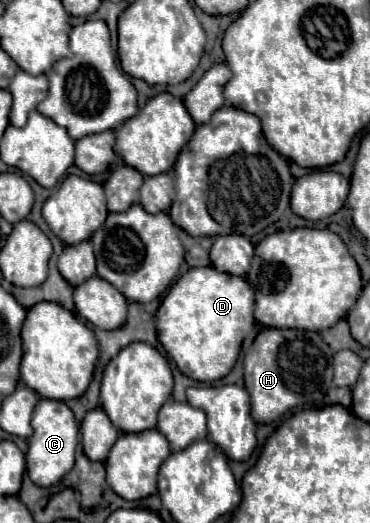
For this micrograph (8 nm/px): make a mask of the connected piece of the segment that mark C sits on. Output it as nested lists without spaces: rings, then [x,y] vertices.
[[[41,399],[33,413],[33,435],[29,439],[29,451],[27,451],[27,473],[31,481],[39,487],[49,487],[57,483],[65,473],[73,469],[77,443],[79,443],[79,427],[73,411],[65,405],[65,401]]]

